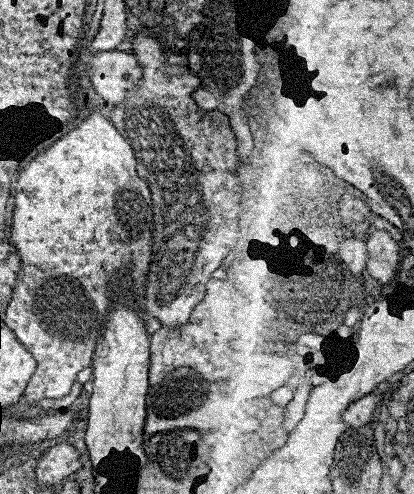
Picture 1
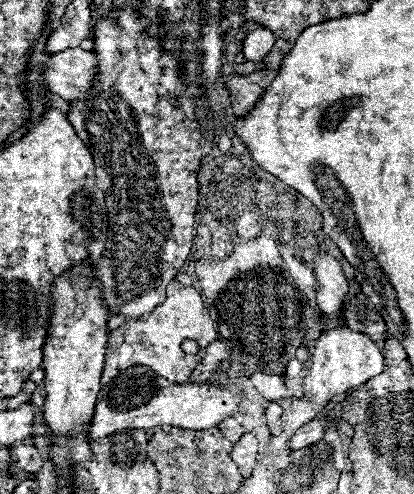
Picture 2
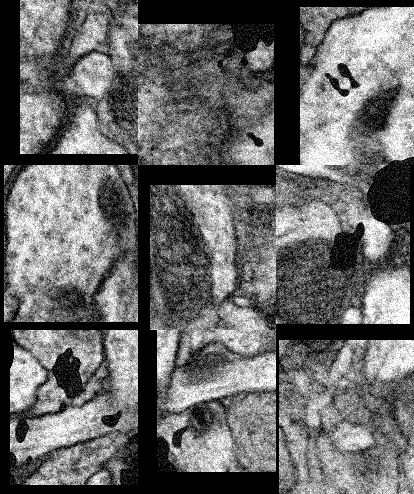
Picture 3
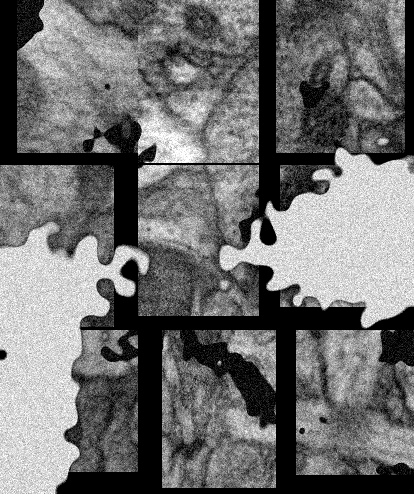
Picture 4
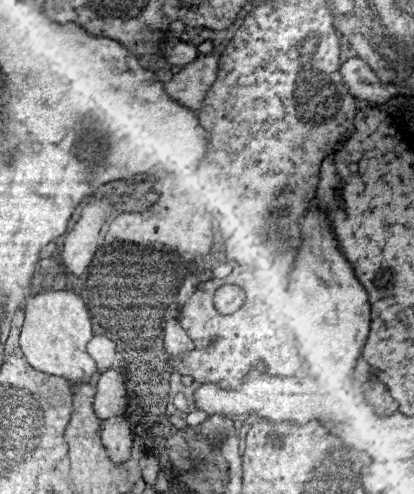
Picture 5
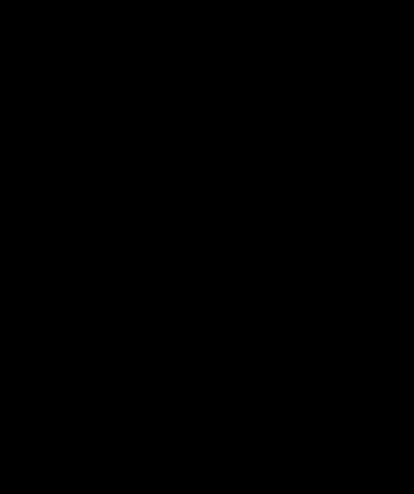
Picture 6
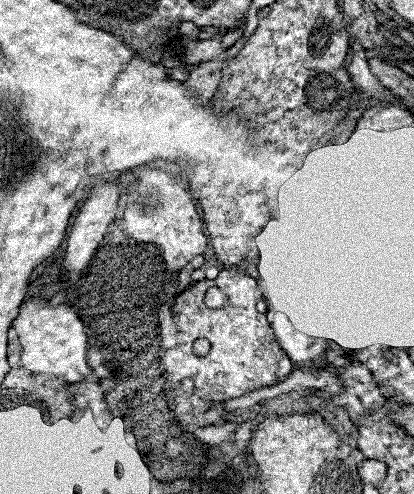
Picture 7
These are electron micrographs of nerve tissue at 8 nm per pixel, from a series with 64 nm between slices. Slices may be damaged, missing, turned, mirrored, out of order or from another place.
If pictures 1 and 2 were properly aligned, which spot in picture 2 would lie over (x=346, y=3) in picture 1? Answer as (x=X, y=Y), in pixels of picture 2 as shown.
(x=313, y=27)

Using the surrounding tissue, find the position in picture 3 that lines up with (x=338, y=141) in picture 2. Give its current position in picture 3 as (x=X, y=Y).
(x=389, y=134)

